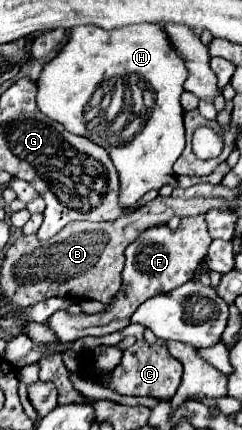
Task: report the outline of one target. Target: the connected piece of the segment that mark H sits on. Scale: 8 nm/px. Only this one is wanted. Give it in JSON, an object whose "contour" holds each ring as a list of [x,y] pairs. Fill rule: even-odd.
{"contour":[[[130,24],[126,28],[114,28],[114,30],[102,30],[98,26],[78,26],[78,28],[70,30],[68,42],[60,48],[60,52],[40,72],[40,78],[36,80],[36,86],[38,86],[36,104],[38,104],[40,112],[50,116],[52,120],[58,120],[68,132],[78,134],[78,136],[88,136],[90,140],[94,136],[96,144],[106,148],[110,160],[114,162],[118,178],[120,178],[120,208],[128,210],[128,208],[138,208],[142,196],[150,190],[158,190],[164,184],[170,184],[174,188],[178,186],[172,166],[184,150],[184,126],[182,126],[184,110],[180,106],[180,94],[184,90],[182,88],[184,80],[186,80],[186,66],[184,66],[182,58],[172,50],[172,46],[166,38],[166,32],[160,26],[156,26],[156,24]],[[138,78],[146,80],[148,86],[152,88],[154,98],[156,98],[156,106],[152,108],[152,114],[146,120],[144,128],[128,144],[112,144],[110,138],[104,138],[104,136],[108,136],[106,134],[106,132],[110,132],[108,124],[112,124],[112,122],[102,122],[102,124],[90,128],[90,124],[84,122],[84,106],[90,102],[96,88],[122,86],[124,88],[124,106],[132,106],[132,108],[122,108],[122,112],[132,110],[136,116],[140,116],[142,102],[134,102],[134,94],[136,94],[134,90],[138,90],[138,88],[142,90],[142,84],[138,84]]]}

